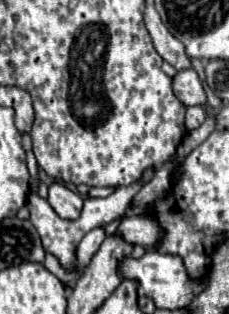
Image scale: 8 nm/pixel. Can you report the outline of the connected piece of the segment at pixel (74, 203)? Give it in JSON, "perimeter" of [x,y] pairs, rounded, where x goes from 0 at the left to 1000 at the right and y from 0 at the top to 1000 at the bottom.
{"perimeter":[[[236,583],[210,602],[210,646],[271,697],[341,697],[358,678],[358,627],[323,608],[306,608],[288,589]]]}

